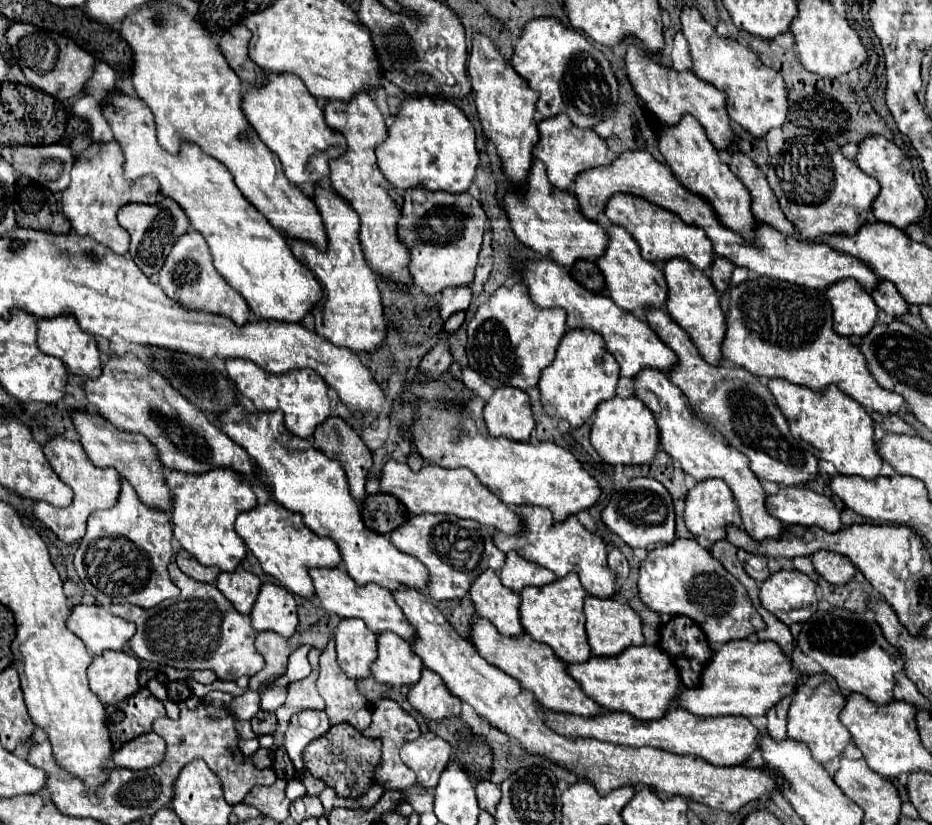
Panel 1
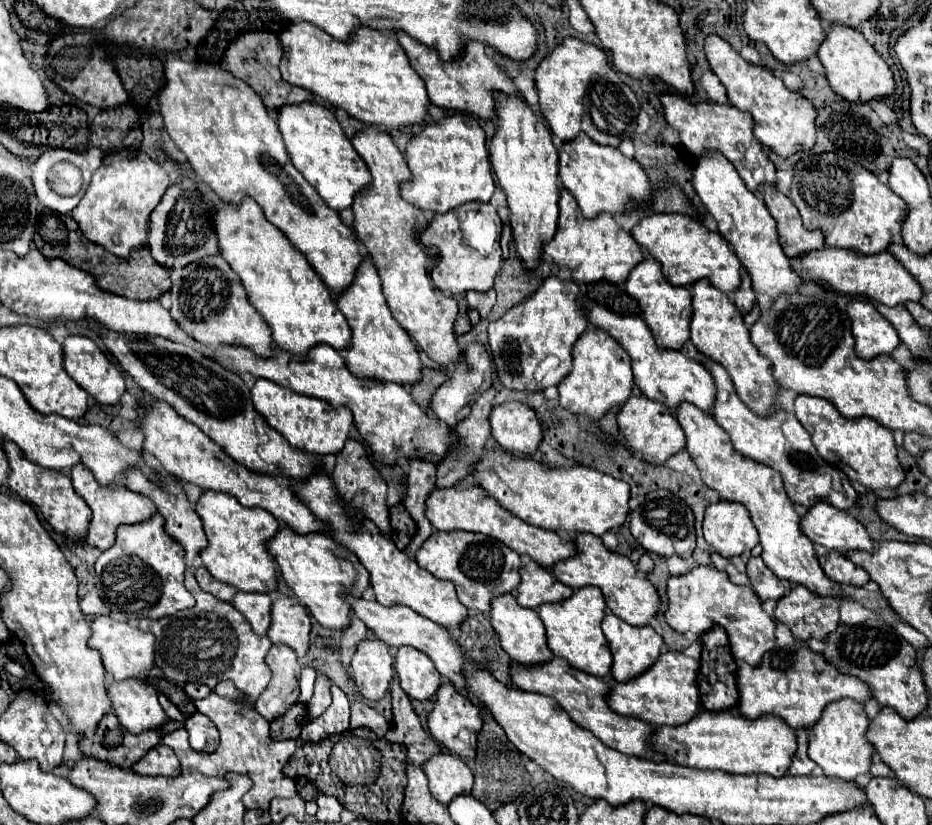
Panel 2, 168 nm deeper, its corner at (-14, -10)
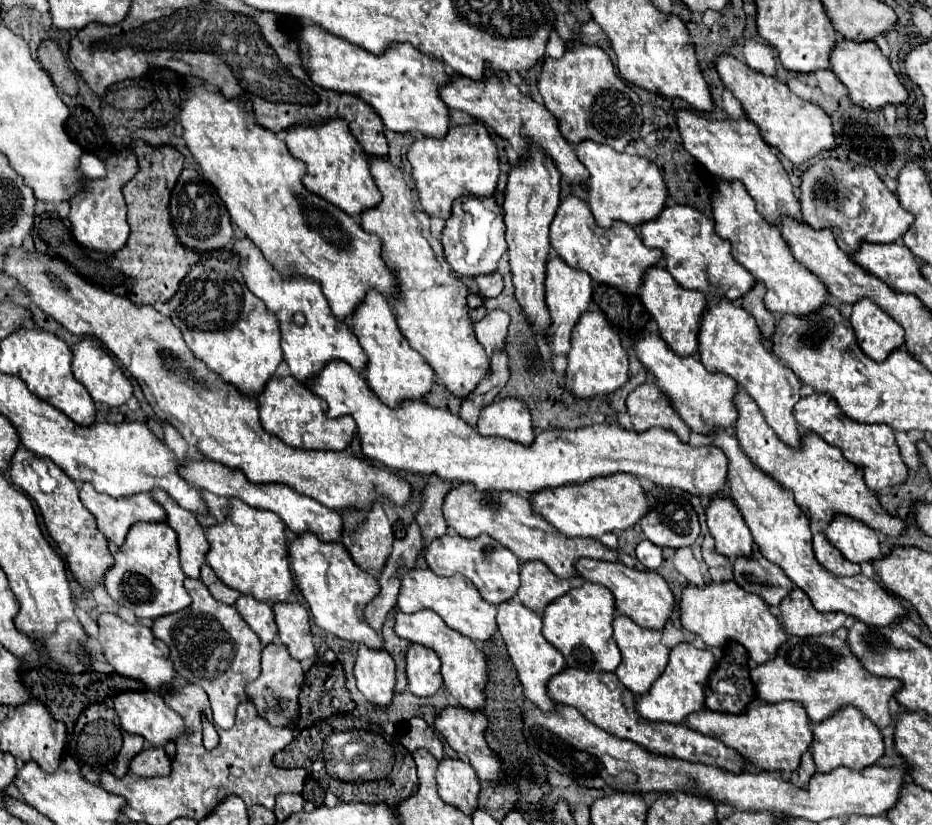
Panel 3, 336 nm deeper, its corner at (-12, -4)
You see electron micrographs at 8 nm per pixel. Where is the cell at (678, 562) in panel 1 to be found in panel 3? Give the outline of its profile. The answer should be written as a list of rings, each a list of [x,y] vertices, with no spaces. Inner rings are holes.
[[[734,580],[728,582],[708,582],[704,586],[686,584],[680,598],[680,622],[688,632],[698,634],[708,646],[722,648],[724,642],[736,640],[742,644],[750,658],[760,664],[776,654],[778,646],[786,642],[780,620],[770,614],[768,604],[752,592],[740,588]]]

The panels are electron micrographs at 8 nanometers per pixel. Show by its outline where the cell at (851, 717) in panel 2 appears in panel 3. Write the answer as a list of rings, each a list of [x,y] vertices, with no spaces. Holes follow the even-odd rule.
[[[844,706],[836,710],[830,718],[812,726],[814,742],[812,742],[812,756],[816,762],[818,772],[830,772],[838,766],[846,766],[852,770],[862,770],[872,766],[884,754],[884,742],[880,730],[866,718],[858,708]]]

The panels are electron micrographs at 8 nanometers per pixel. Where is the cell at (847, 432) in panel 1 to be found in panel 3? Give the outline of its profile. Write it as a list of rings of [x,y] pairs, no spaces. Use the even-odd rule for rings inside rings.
[[[810,394],[798,400],[794,406],[794,418],[804,430],[816,432],[822,440],[842,450],[844,458],[864,472],[864,482],[870,490],[882,490],[886,486],[902,484],[908,476],[908,468],[900,458],[898,444],[894,440],[894,430],[884,424],[860,424],[842,414],[828,394]]]

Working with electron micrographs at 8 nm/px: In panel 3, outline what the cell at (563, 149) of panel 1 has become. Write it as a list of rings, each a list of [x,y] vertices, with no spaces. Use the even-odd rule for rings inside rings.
[[[592,140],[576,144],[576,156],[590,172],[590,178],[584,182],[584,190],[586,202],[598,226],[610,226],[614,220],[642,224],[656,218],[664,208],[666,184],[654,162],[640,156],[630,156],[626,152],[616,152]]]

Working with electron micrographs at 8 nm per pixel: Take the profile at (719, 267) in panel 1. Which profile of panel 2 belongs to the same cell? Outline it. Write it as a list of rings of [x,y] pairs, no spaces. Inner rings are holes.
[[[748,274],[742,276],[740,288],[734,292],[734,304],[740,310],[740,314],[748,314],[756,304],[756,292],[752,290],[752,280]]]

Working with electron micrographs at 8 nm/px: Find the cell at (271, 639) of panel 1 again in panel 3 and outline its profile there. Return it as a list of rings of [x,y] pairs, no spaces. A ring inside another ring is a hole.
[[[272,642],[272,644],[264,646],[264,650],[262,650],[262,674],[246,686],[246,694],[260,710],[262,718],[268,718],[268,722],[272,722],[272,726],[288,728],[288,722],[292,722],[292,718],[296,718],[296,702],[298,702],[302,680],[304,680],[304,670],[302,670],[300,662],[296,662],[288,654],[288,648],[284,644]]]

